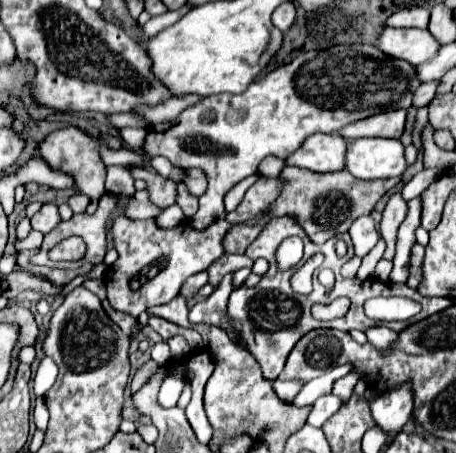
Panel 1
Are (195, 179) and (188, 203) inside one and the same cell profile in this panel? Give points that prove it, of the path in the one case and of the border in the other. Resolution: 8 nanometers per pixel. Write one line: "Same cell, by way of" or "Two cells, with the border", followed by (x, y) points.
Two cells, with the border (183, 181), (188, 186), (188, 189), (191, 191), (191, 194), (198, 198)

